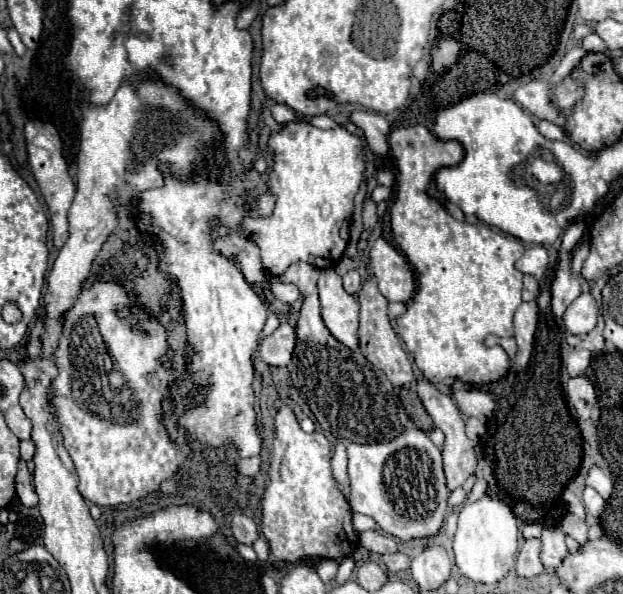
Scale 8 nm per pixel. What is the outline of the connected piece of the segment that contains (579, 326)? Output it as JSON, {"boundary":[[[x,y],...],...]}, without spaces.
{"boundary":[[[584,291],[564,313],[562,325],[566,331],[574,335],[586,335],[596,327],[598,321],[598,305],[592,299],[590,291]]]}

